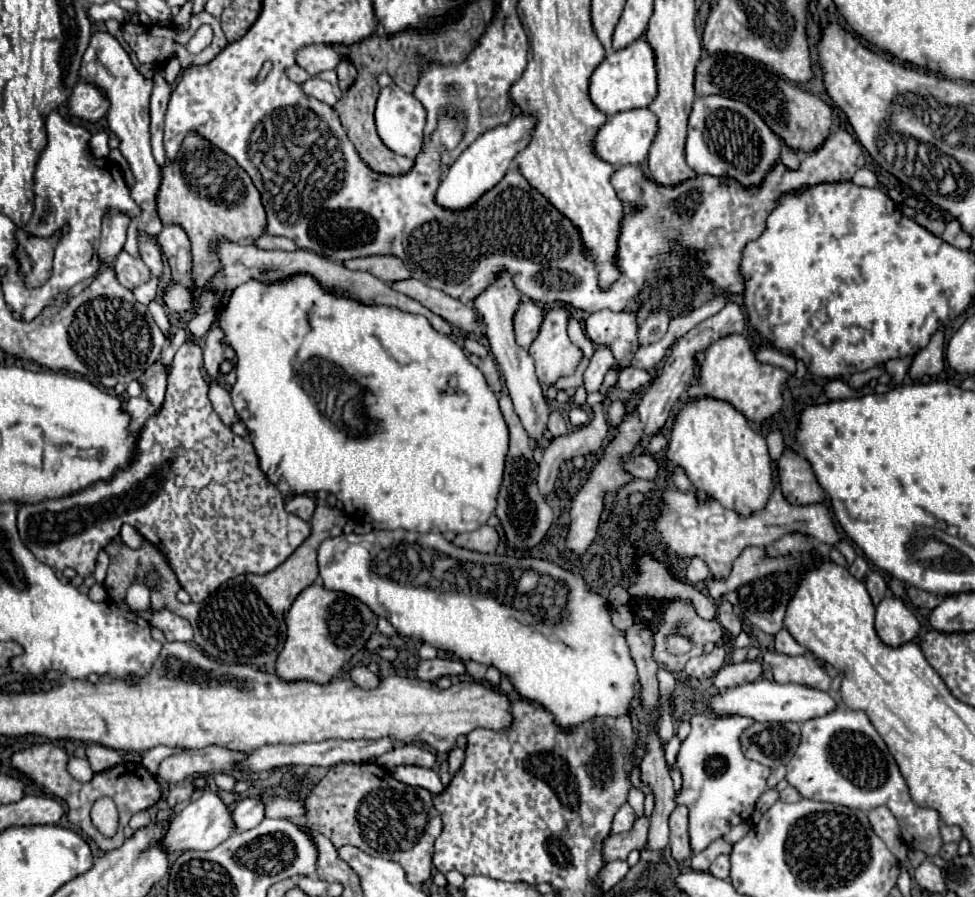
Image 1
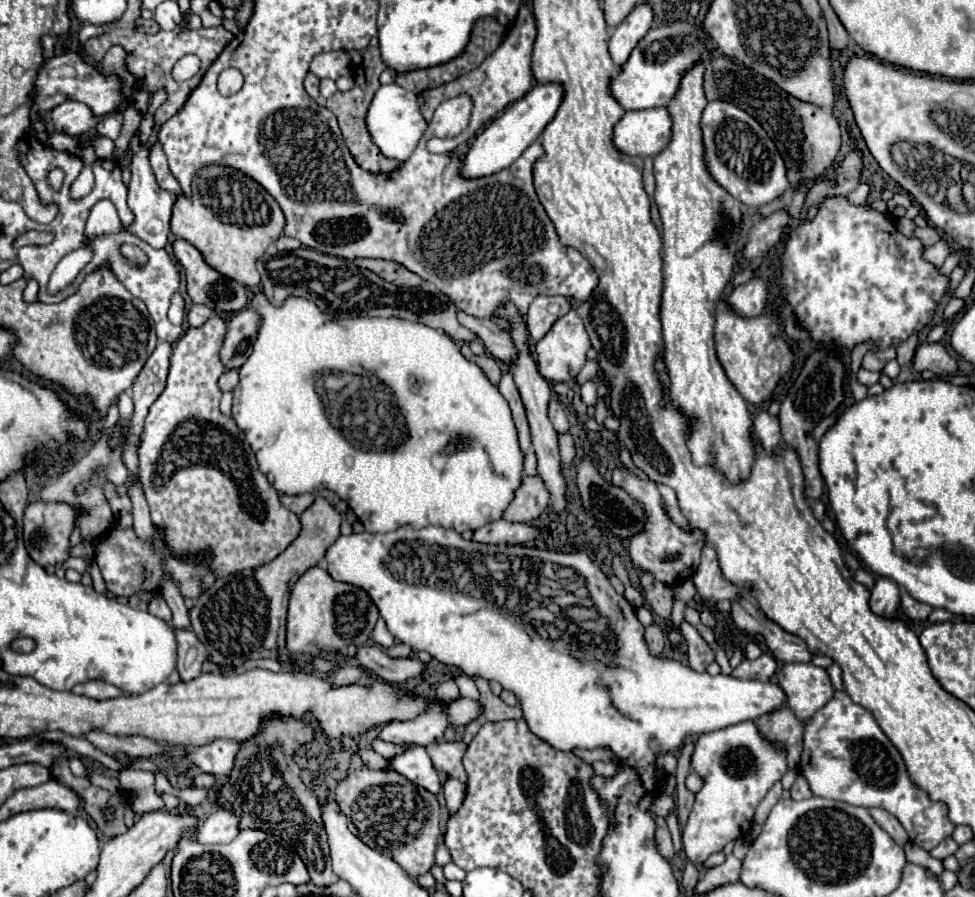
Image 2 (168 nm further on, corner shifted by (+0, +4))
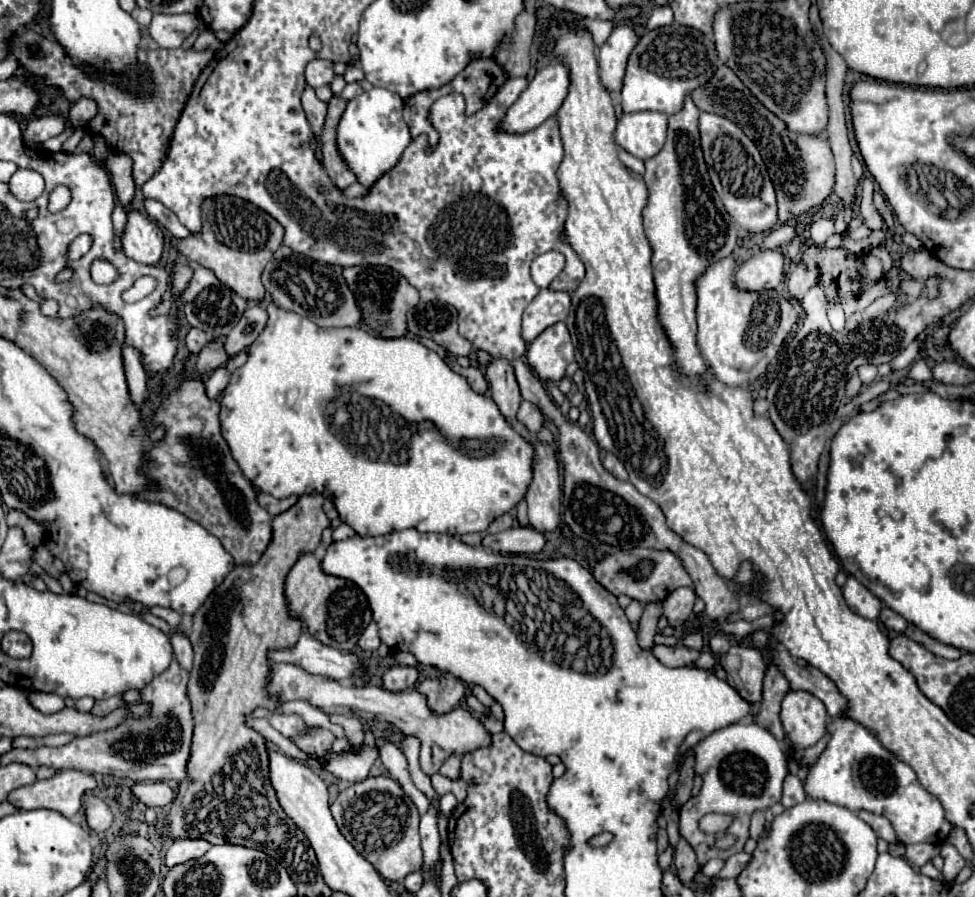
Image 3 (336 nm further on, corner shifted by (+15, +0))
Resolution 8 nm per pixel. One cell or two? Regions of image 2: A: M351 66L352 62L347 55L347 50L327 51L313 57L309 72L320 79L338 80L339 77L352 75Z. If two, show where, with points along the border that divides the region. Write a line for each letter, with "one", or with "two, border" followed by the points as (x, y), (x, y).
A: one

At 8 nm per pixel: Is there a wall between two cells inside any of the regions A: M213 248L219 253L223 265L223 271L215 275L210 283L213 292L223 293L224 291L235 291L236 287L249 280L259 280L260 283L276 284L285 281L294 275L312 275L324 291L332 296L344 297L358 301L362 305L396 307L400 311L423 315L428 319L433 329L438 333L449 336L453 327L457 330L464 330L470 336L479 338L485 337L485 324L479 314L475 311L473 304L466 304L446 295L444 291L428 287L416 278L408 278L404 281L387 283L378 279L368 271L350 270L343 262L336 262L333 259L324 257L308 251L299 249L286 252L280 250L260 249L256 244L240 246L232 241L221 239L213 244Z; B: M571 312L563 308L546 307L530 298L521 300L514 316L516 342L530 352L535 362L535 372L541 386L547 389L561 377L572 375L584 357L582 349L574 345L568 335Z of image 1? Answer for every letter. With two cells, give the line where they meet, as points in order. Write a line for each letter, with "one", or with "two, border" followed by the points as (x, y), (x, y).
A: two, border (386, 283), (395, 290), (414, 298), (454, 326)
B: two, border (548, 307), (544, 311), (539, 331), (529, 344), (528, 349)

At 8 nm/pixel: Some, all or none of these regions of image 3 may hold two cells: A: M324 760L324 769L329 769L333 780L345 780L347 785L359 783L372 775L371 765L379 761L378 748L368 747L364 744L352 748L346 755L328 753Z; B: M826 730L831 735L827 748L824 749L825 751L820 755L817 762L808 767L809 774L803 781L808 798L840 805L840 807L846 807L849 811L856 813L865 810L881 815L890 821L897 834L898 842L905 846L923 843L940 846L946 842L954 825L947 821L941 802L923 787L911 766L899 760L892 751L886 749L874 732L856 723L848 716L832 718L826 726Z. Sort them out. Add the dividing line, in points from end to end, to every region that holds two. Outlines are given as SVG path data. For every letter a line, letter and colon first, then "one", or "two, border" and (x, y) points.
A: one
B: one

